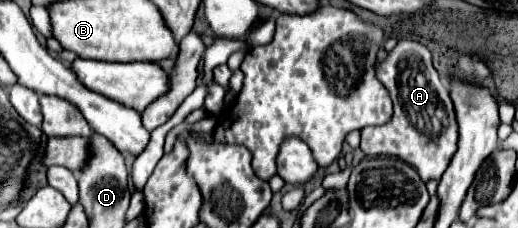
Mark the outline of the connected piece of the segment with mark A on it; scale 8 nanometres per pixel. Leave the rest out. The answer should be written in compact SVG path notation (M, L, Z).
M401 40L383 62L375 64L375 76L389 90L395 114L385 126L363 128L361 150L367 156L397 156L417 168L423 182L441 178L457 150L457 120L447 86L431 64L431 52L415 42Z

